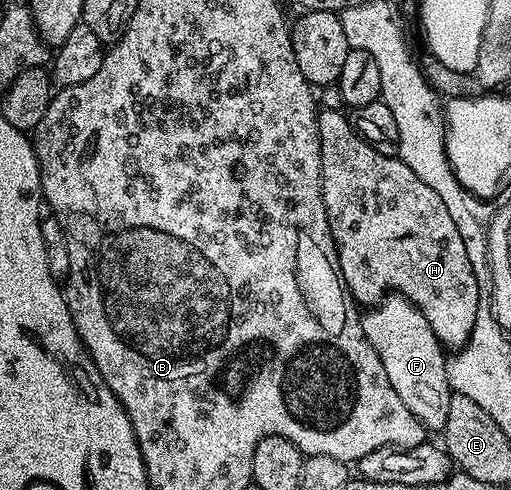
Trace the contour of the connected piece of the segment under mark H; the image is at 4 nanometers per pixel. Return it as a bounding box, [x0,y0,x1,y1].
[316,109,482,351]

